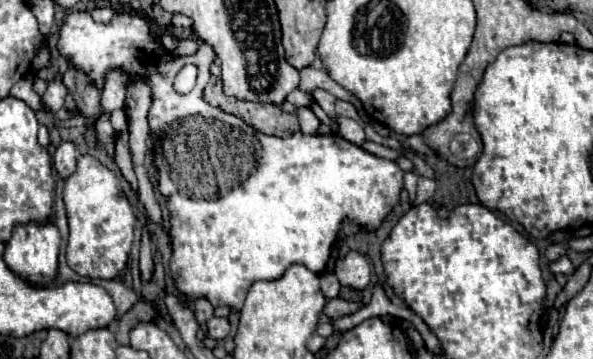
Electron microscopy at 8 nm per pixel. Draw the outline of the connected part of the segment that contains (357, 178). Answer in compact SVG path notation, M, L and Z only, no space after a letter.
M254 130L252 134L260 142L258 166L248 176L248 180L228 192L228 196L210 200L184 198L180 196L178 186L172 182L170 174L168 176L168 168L158 168L158 190L168 196L170 210L170 274L180 294L190 302L206 298L214 308L224 304L238 312L252 282L276 280L292 264L302 264L320 276L327 270L326 262L330 260L331 250L337 242L344 220L350 220L358 226L368 226L368 232L374 232L398 204L404 186L404 172L398 168L398 164L362 150L336 132L314 136L296 132L288 138L266 134L260 136L260 132Z

